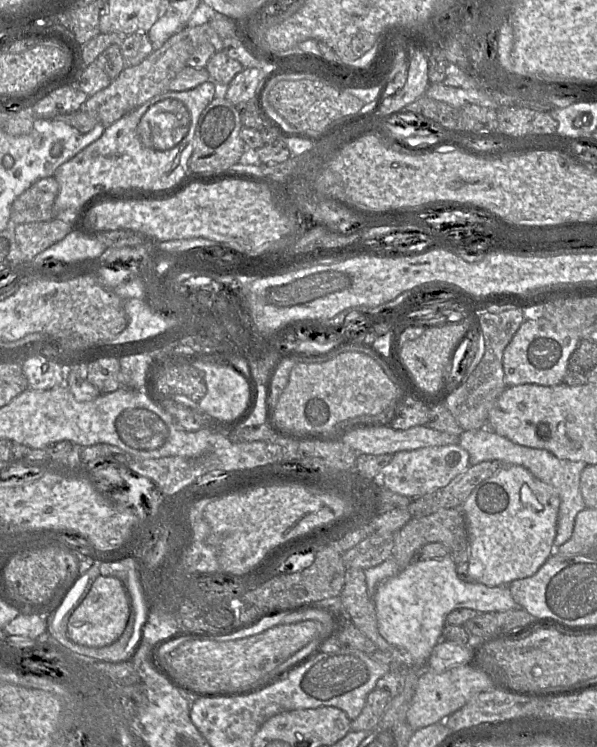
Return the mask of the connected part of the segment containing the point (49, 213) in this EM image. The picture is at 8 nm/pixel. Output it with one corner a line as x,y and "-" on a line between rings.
55,177
36,181
11,204
10,226
53,219
53,204
58,192

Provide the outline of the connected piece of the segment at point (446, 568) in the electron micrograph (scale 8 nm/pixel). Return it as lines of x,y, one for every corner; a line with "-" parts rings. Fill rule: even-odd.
450,555
434,559
415,558
397,575
380,583
373,596
381,636
390,645
405,650
412,658
412,665
420,668
421,671
425,670
425,664
434,646
442,639
446,617
452,610
470,608
478,613
496,613
518,606
507,586
490,587
473,581
463,581
458,577
456,568
457,564

